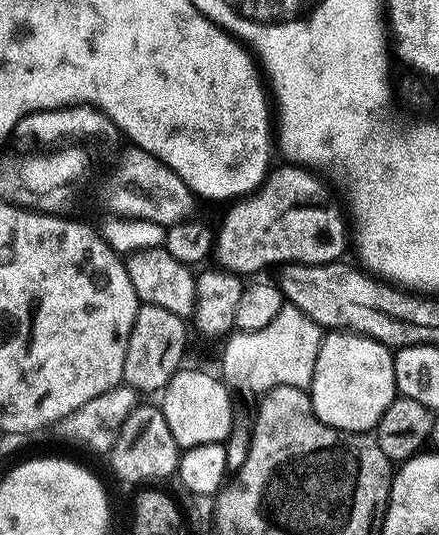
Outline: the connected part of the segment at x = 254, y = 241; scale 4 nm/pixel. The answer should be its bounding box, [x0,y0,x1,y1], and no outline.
[215,163,351,275]

